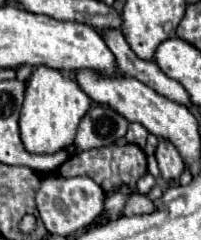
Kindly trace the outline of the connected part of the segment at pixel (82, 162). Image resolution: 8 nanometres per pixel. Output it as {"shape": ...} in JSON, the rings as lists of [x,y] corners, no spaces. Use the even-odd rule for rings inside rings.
{"shape":[[[126,144],[126,146],[102,146],[98,150],[82,150],[74,156],[70,156],[58,170],[56,174],[62,174],[64,178],[68,176],[88,176],[106,190],[106,196],[114,194],[118,186],[136,186],[138,178],[146,174],[146,154],[140,146],[136,144]]]}

